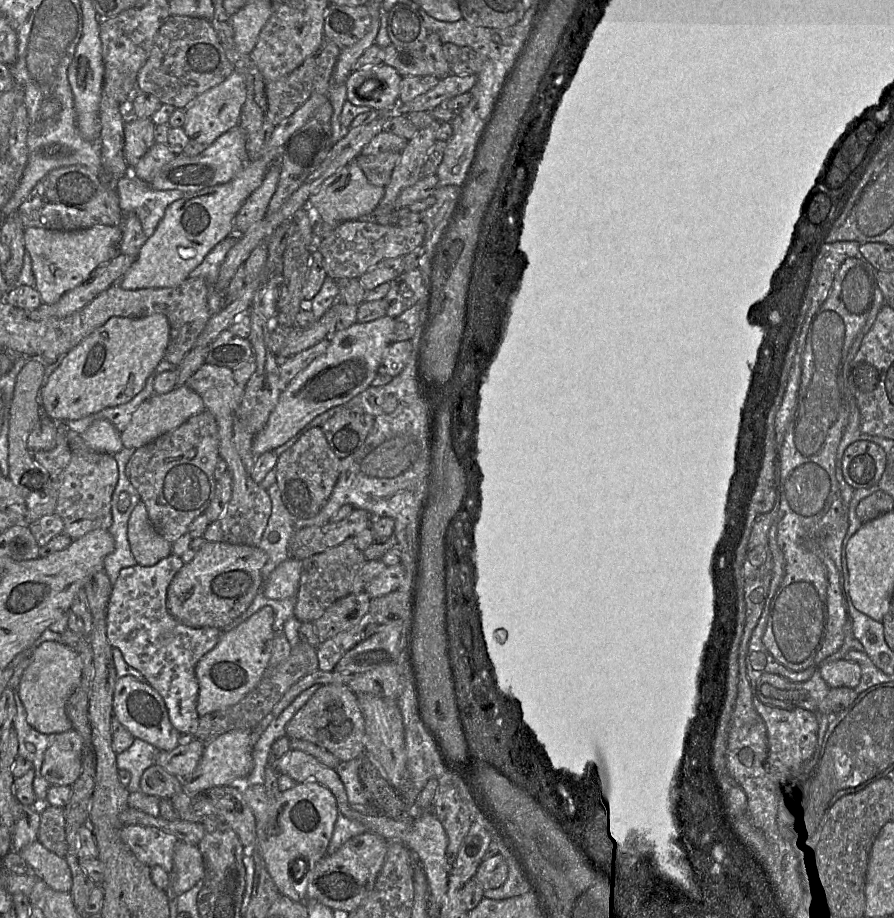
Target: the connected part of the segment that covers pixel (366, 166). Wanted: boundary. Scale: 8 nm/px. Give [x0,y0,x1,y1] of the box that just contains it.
[355,152,400,188]

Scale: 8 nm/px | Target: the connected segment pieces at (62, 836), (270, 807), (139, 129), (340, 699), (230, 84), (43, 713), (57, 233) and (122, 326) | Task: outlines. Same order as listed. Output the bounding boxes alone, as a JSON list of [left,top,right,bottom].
[[37,805,67,857],[242,781,339,902],[124,114,156,168],[286,684,365,761],[183,71,246,146],[18,641,82,734],[25,225,121,304],[40,313,170,423]]

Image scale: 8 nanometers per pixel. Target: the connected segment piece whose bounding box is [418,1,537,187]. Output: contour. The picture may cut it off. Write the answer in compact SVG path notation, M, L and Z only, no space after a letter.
M537 1L533 2L520 21L504 29L472 25L463 18L456 22L439 21L429 16L421 7L418 8L418 12L428 32L436 33L442 43L453 43L459 47L470 47L481 58L481 68L476 74L477 81L469 91L471 94L470 102L457 112L450 122L453 134L447 141L442 162L436 172L439 187L447 185L461 186L464 183L475 156L480 134L489 119L505 79L512 70L529 34L536 3Z

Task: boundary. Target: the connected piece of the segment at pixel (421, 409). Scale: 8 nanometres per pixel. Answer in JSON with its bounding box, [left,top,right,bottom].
[259,350,431,595]

